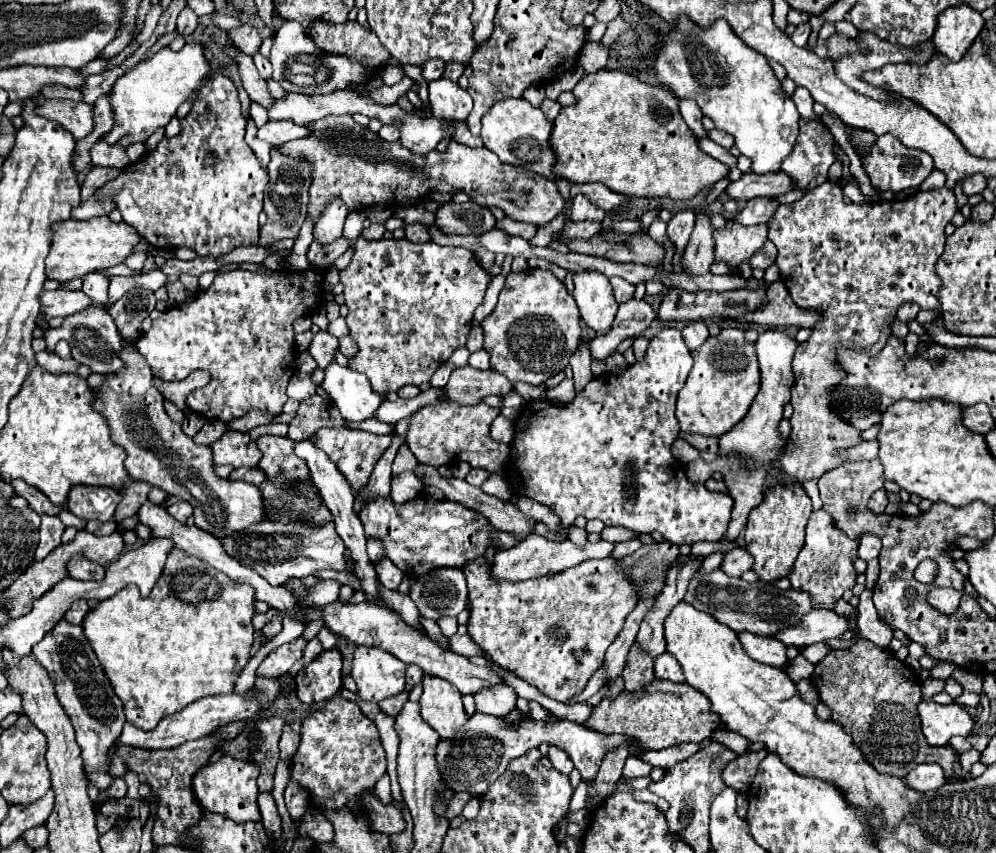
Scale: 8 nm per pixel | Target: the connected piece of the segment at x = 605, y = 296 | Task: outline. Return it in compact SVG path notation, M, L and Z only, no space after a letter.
M579 271L573 273L573 285L573 299L577 301L581 319L595 333L609 331L619 307L609 279L597 271Z

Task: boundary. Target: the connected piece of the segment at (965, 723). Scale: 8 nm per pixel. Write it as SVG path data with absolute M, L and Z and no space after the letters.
M931 699L921 701L919 707L919 719L921 719L921 731L929 745L943 747L949 743L951 737L961 735L967 737L973 729L973 717L965 711L965 707L951 703L951 705L939 705Z

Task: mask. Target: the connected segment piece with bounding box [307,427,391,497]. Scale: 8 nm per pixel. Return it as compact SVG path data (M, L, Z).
M323 427L323 429L315 431L315 435L307 437L307 441L311 441L317 449L327 453L327 457L337 465L337 469L349 481L351 491L357 497L365 489L365 485L369 483L369 475L371 475L375 463L379 461L383 451L389 447L391 435L373 435L367 431L353 431L353 429L343 429L343 427L339 427L339 429Z

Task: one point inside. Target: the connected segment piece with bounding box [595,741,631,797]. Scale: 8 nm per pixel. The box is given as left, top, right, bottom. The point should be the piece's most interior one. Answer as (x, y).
(609, 773)

